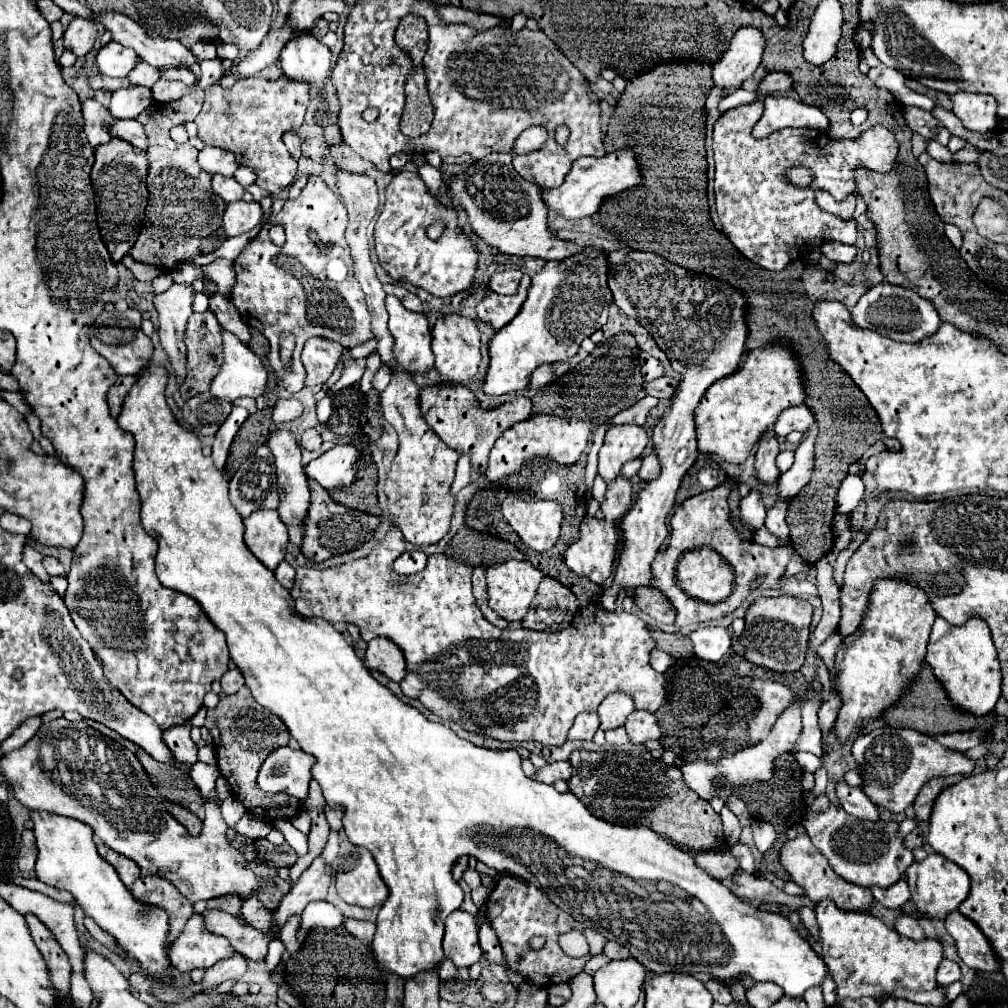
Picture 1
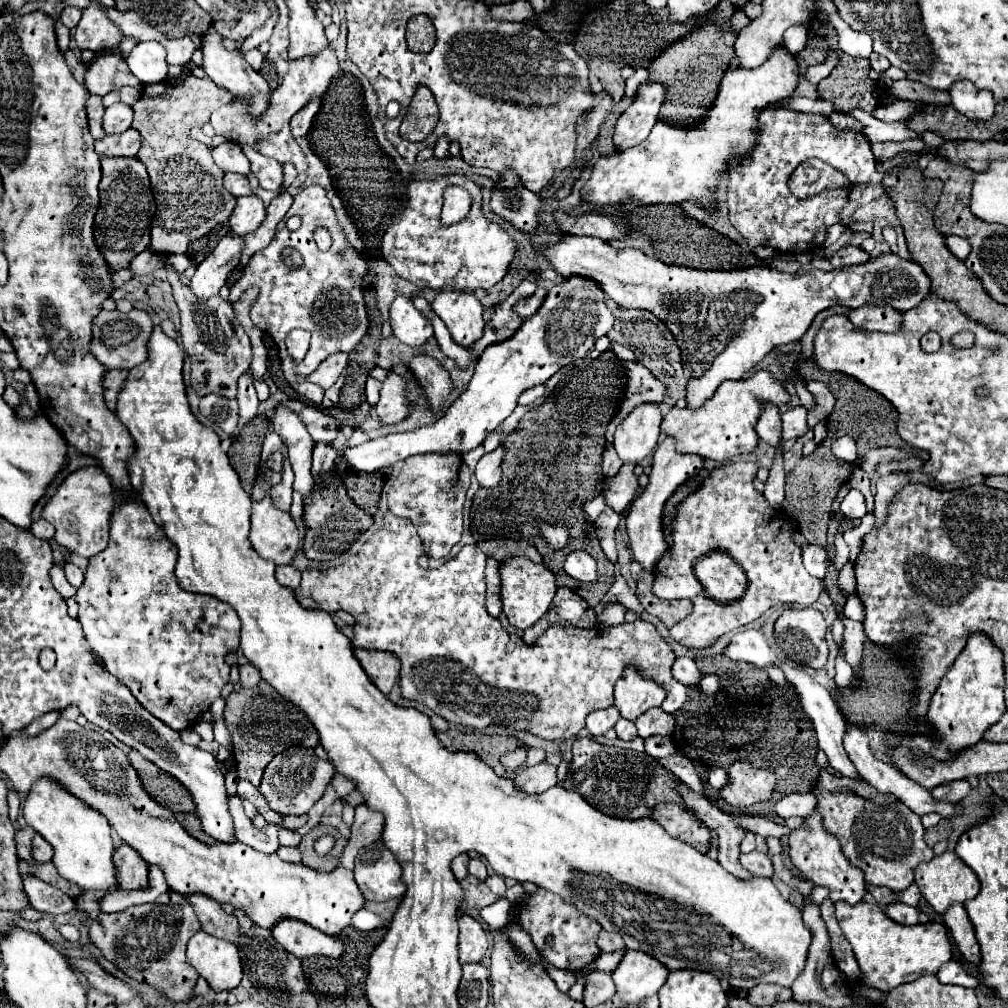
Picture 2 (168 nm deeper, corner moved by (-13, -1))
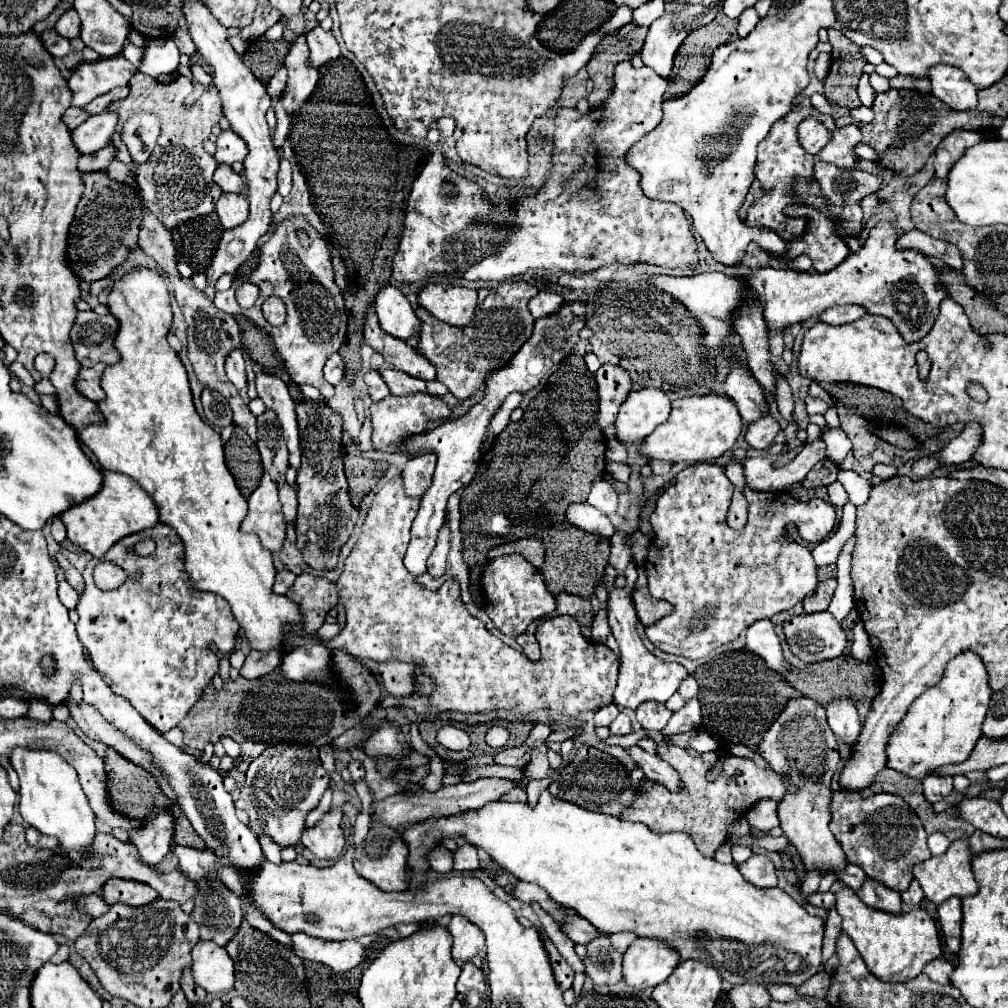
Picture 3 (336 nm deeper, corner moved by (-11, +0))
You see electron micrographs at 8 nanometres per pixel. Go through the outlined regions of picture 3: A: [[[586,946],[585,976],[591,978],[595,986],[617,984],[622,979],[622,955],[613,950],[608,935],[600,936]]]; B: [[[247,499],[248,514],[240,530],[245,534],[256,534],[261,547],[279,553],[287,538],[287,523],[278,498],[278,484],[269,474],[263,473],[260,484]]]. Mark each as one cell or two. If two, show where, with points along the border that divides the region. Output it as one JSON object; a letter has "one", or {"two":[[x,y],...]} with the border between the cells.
{"A":"one","B":"one"}

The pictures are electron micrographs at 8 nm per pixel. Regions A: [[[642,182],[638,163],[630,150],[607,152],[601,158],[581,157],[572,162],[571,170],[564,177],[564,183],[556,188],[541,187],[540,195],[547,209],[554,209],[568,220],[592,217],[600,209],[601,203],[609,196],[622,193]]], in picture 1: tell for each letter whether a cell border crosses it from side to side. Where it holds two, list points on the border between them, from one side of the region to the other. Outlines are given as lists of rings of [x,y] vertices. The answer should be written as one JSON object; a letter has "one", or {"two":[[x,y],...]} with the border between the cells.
{"A":"one"}

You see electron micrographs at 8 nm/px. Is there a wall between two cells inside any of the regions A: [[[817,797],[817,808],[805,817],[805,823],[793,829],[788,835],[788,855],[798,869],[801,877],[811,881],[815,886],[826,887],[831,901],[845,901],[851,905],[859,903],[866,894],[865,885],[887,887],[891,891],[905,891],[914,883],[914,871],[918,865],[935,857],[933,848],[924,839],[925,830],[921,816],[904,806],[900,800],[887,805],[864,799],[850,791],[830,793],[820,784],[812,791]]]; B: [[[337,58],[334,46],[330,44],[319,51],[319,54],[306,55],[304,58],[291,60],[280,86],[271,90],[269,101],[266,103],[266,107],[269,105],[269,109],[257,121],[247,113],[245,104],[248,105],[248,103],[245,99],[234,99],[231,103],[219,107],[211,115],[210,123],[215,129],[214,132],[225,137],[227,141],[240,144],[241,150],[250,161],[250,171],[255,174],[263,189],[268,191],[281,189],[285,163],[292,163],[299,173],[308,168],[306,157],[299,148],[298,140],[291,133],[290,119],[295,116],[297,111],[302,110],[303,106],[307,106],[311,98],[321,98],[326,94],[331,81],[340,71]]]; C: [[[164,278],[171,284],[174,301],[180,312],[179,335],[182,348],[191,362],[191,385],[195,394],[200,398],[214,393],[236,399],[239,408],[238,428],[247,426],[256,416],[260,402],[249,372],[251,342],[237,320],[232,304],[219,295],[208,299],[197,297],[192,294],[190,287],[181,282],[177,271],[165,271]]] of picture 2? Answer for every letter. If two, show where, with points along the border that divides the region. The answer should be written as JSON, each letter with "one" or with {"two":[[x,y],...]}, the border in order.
{"A":{"two":[[816,809],[823,825],[838,841],[844,856],[862,872],[866,883]]},"B":{"two":[[240,144],[245,143],[252,146],[260,153],[274,158],[282,166]]},"C":{"two":[[248,371],[244,371],[238,377],[236,398]]}}

